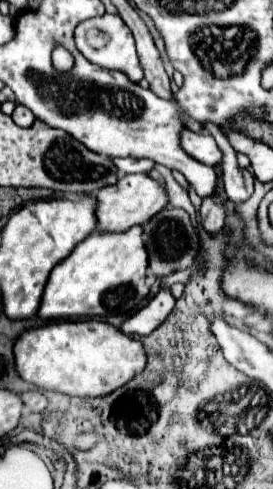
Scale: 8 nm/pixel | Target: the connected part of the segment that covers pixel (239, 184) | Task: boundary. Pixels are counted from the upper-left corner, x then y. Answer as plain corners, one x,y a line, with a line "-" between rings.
206,120
206,130
212,134
212,138
216,140
216,144
220,146
220,150
224,152
224,190
226,196
240,204
244,200
248,200
254,192
254,174
248,168
240,168
236,162
236,154
228,142
228,138
224,138
224,132
210,120

